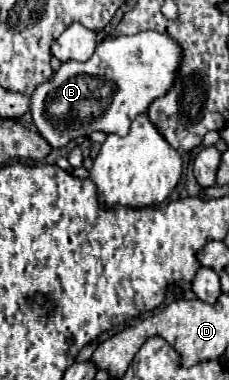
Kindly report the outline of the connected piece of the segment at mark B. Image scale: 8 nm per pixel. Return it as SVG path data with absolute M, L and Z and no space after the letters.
M139 32L133 36L115 36L103 40L95 54L87 62L63 62L61 68L55 72L51 82L45 82L37 86L33 98L31 98L31 114L33 122L39 128L39 134L53 146L61 148L69 140L75 140L79 136L89 136L93 130L101 130L105 134L129 134L129 126L135 116L143 114L149 104L161 96L165 96L173 82L177 80L177 70L181 68L181 46L169 38L169 34L161 32Z

